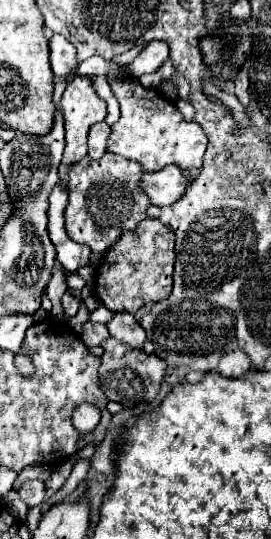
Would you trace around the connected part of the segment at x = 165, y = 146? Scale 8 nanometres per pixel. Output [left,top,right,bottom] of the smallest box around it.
[106,78,208,178]

